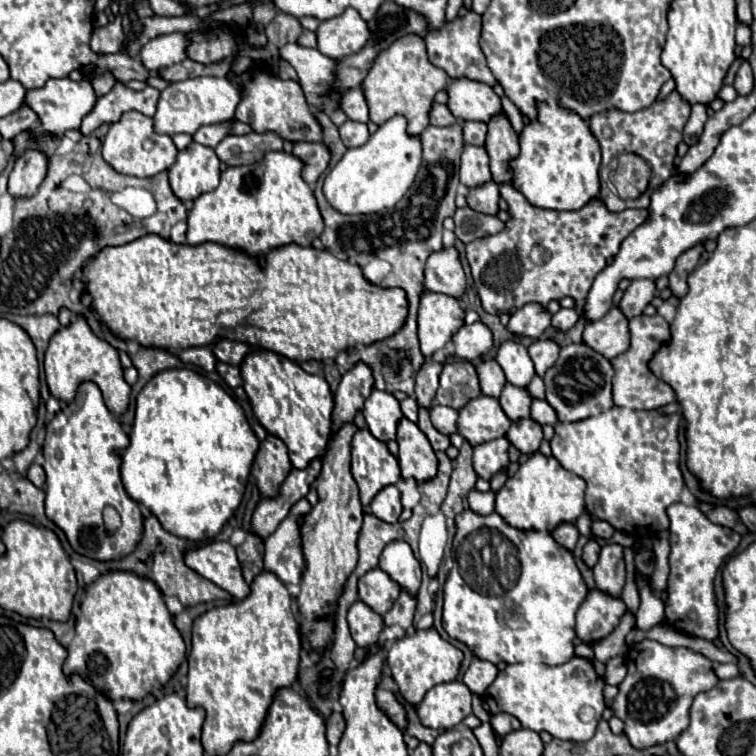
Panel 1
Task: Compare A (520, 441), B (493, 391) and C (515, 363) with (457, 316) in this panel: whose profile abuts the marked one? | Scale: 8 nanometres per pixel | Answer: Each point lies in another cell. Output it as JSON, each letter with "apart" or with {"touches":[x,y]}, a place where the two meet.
{"A":"apart","B":"apart","C":"apart"}

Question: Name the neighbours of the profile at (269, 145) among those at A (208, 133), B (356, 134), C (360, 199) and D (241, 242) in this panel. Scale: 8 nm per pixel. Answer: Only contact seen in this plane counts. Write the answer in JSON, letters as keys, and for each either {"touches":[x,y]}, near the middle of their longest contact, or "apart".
{"A":{"touches":[221,140]},"B":"apart","C":"apart","D":{"touches":[256,161]}}

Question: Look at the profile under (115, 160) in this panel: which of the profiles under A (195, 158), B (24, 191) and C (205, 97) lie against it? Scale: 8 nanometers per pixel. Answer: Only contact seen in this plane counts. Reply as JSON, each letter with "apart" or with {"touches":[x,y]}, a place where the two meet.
{"A":{"touches":[175,160]},"B":"apart","C":{"touches":[156,131]}}

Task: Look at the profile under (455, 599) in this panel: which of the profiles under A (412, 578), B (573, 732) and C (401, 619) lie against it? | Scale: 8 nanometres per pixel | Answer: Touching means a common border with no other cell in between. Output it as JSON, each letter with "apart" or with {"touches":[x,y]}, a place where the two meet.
{"A":"apart","B":{"touches":[542,663]},"C":"apart"}

